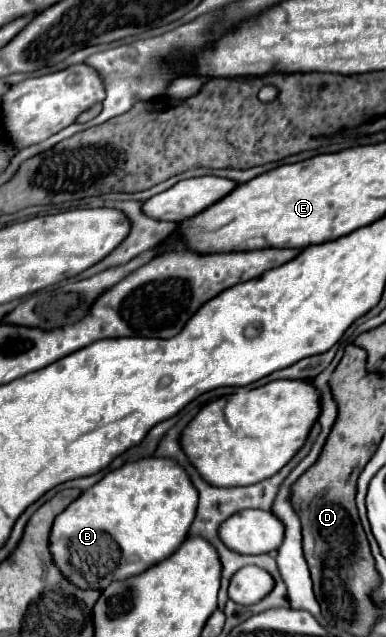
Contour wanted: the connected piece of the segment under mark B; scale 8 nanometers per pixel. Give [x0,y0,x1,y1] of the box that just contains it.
[49,457,197,591]

